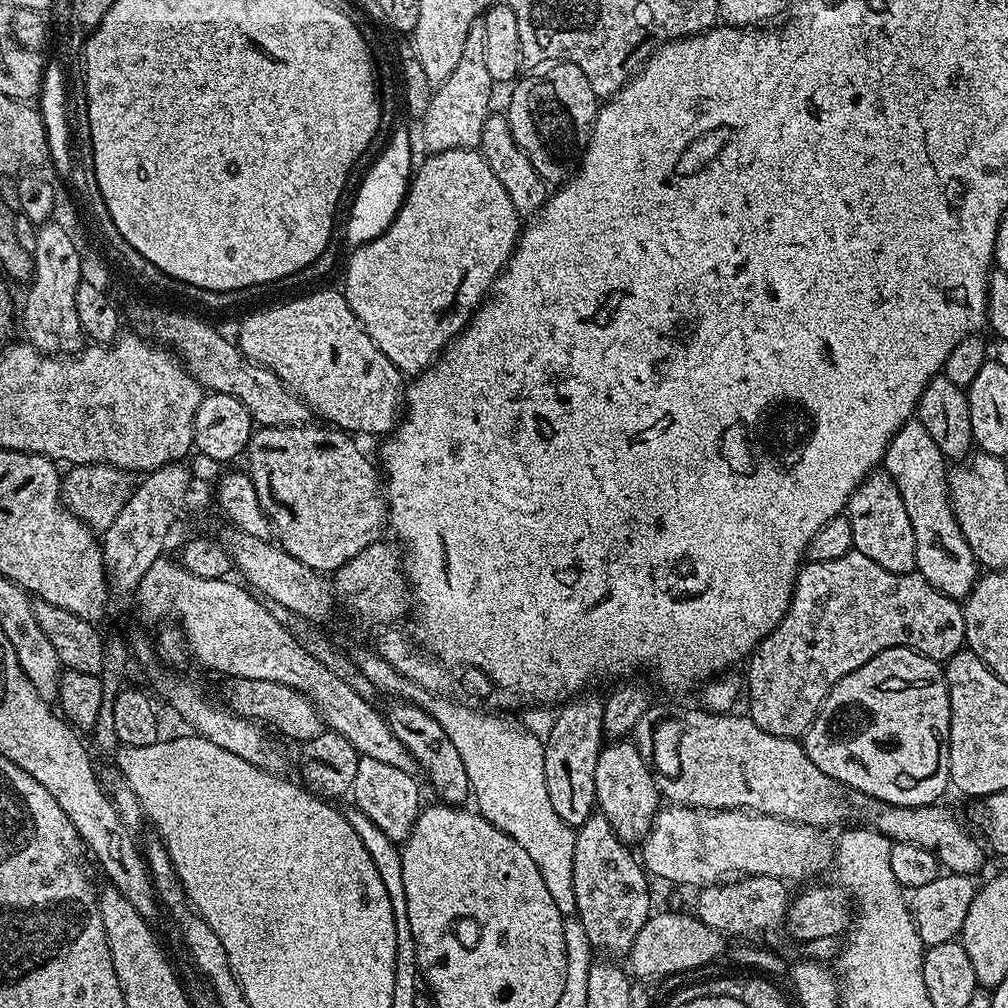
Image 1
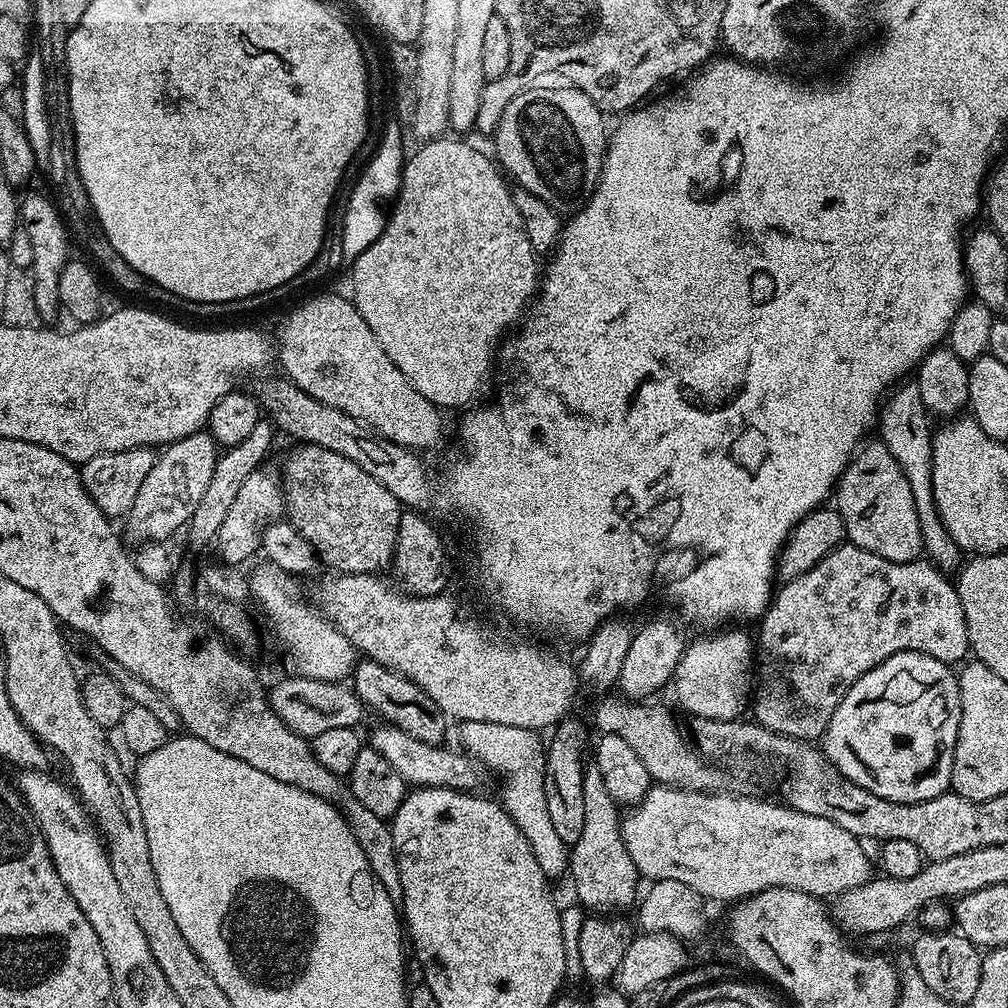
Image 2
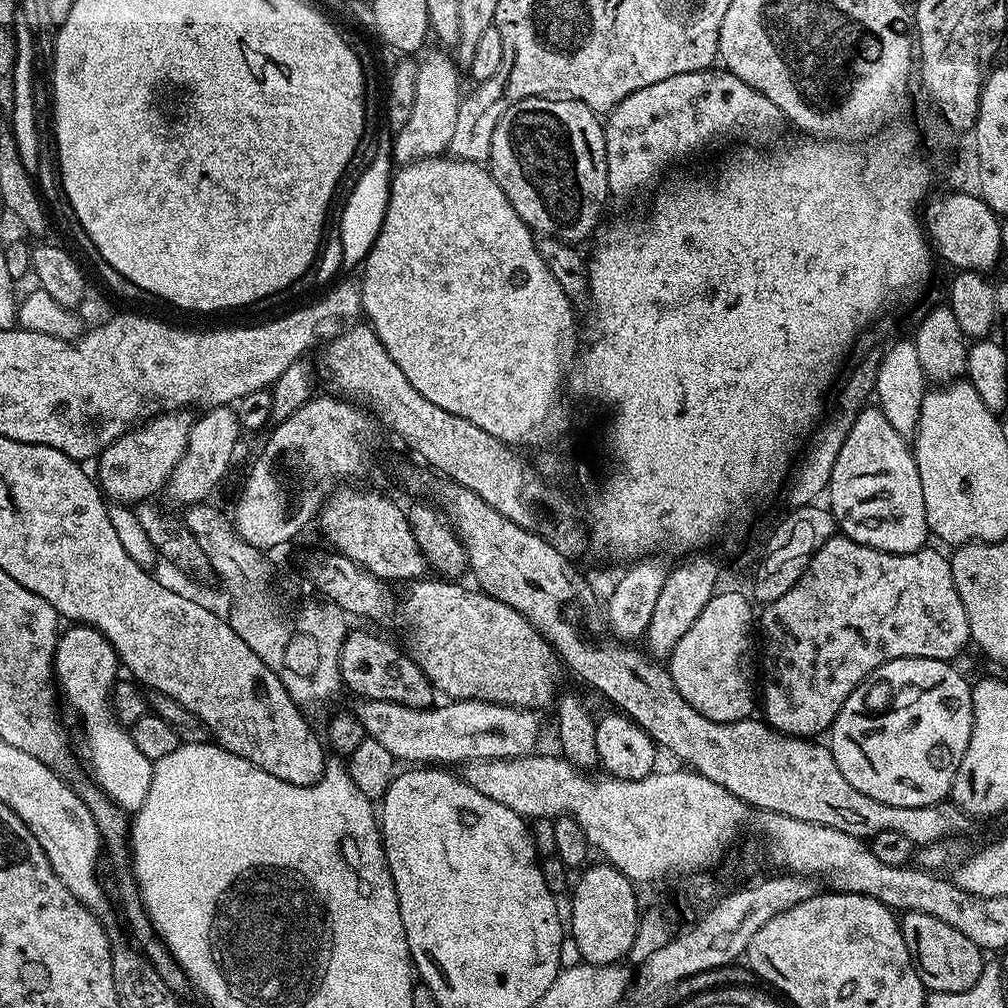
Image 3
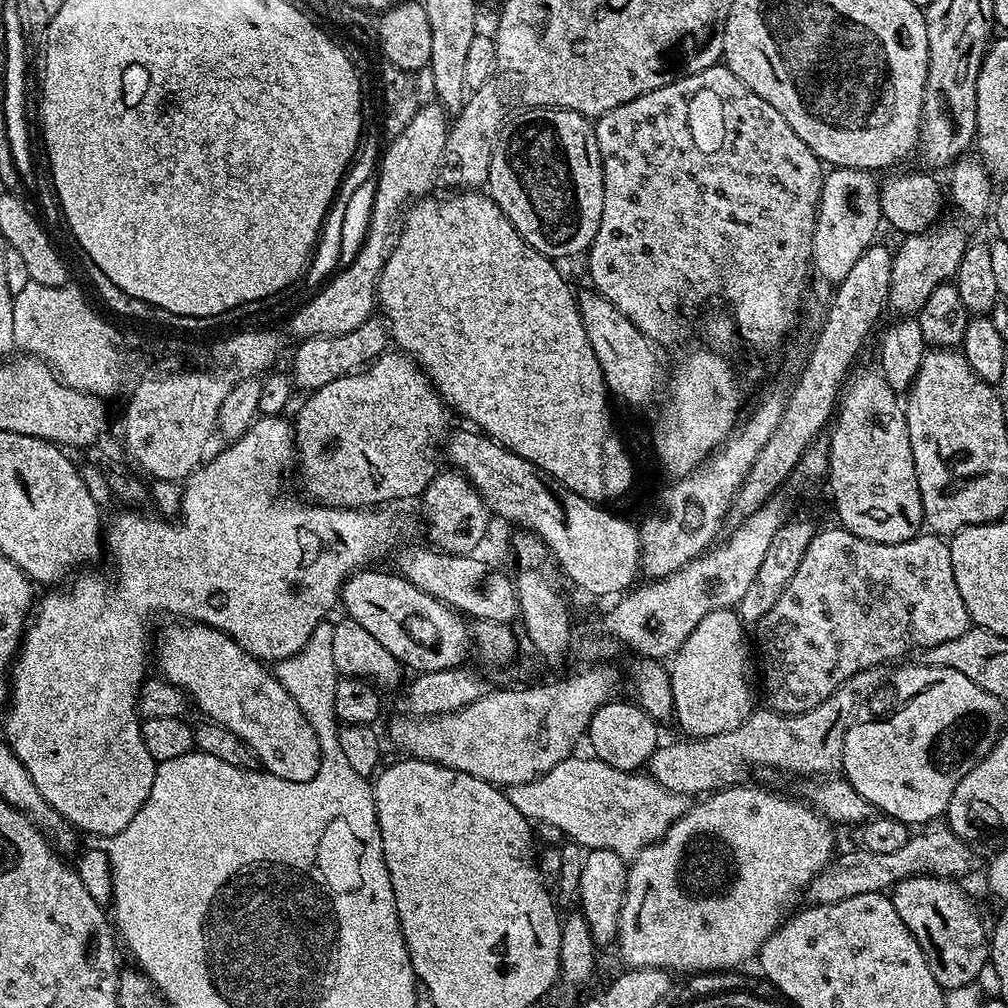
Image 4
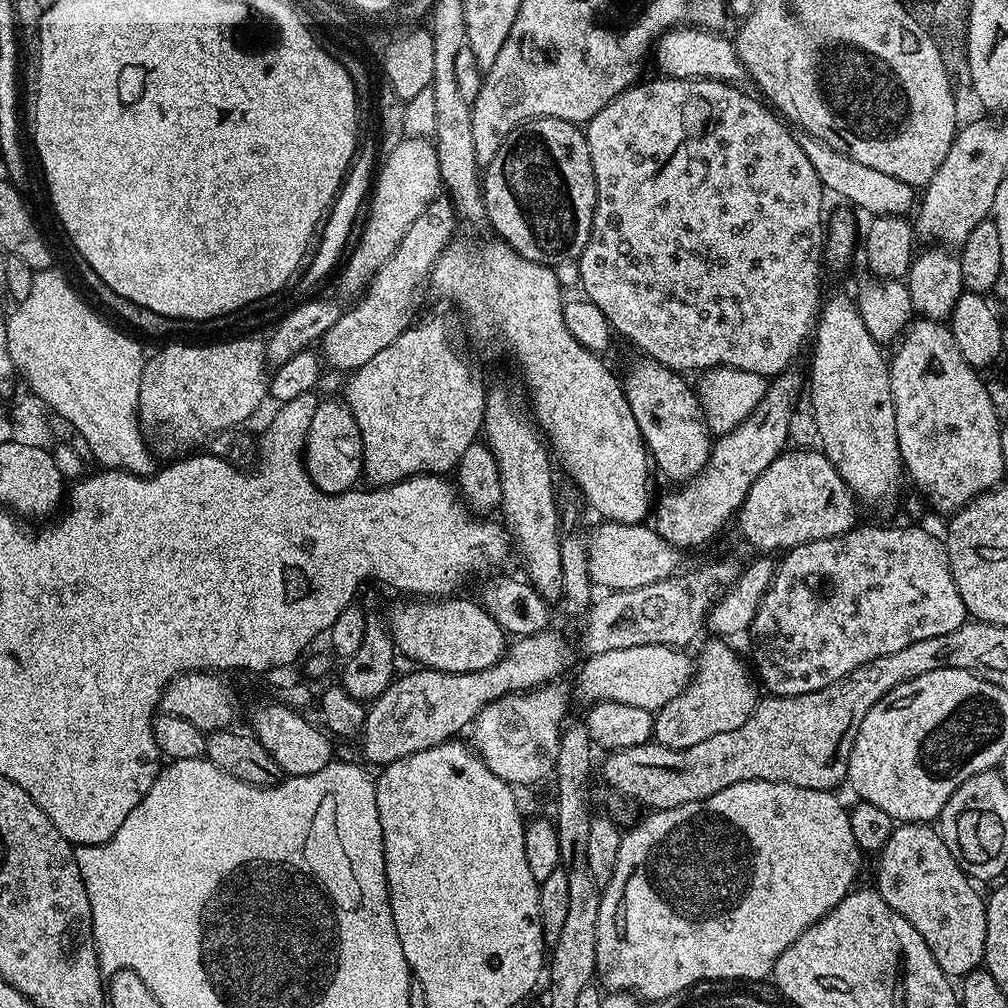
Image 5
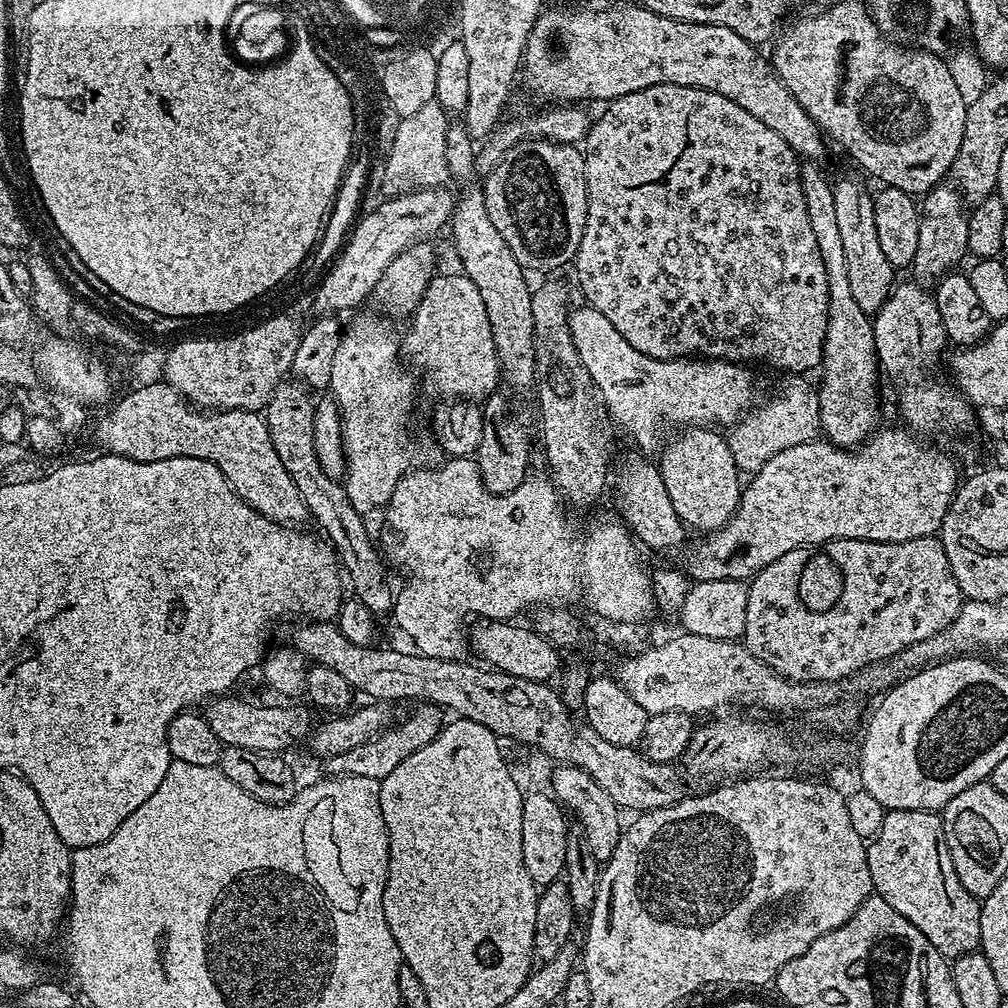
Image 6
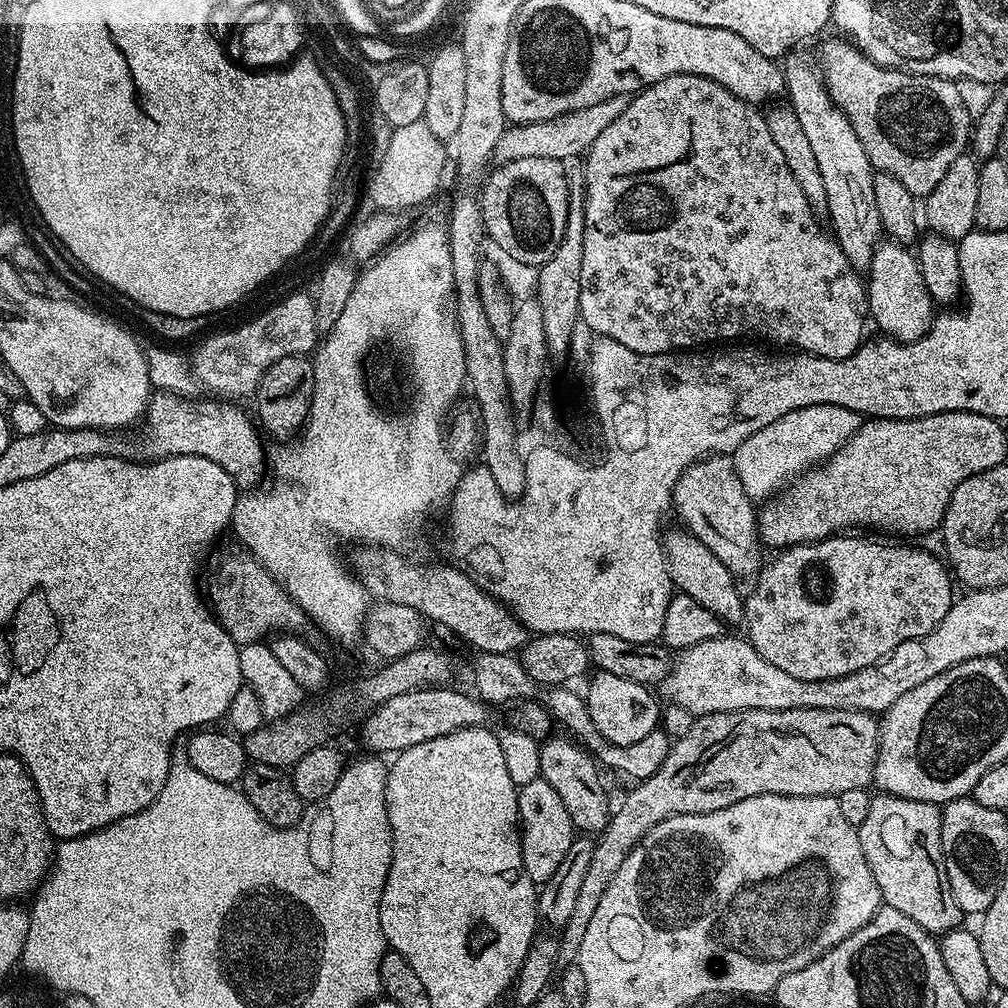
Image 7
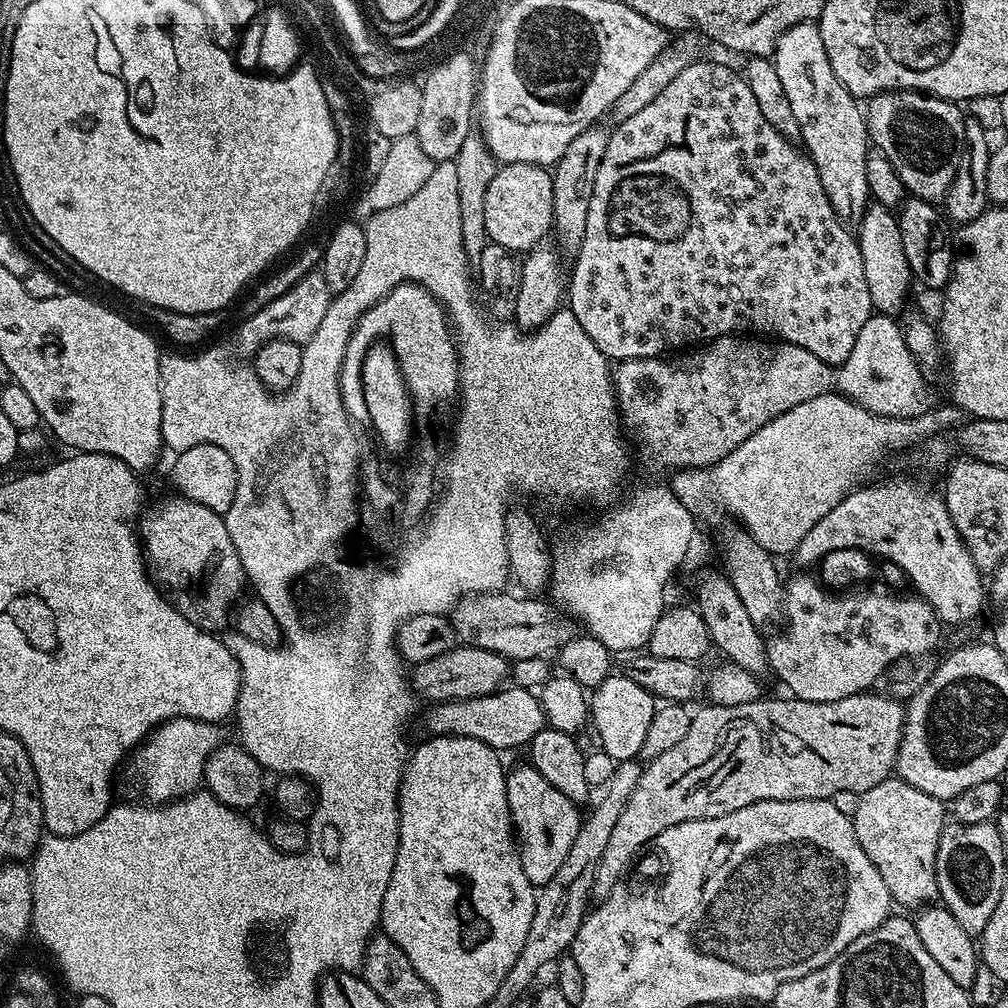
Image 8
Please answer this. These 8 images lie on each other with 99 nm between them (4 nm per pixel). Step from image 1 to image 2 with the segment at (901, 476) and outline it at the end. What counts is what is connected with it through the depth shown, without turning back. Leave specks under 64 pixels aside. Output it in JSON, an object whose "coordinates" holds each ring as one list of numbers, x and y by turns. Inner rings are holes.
{"coordinates":[[904,382,883,401,878,413,878,432,880,428,879,439,886,446,886,450,890,450,890,454,894,456,894,462,898,462,898,466,902,468,902,474,906,476,906,482,910,484,910,491,914,496,914,510,918,512,918,522,922,530,927,559,937,568,949,570,948,568,954,567,955,569,961,563,962,553,960,547,954,542,954,538,950,538,950,534,944,528,944,523,940,521,934,502,932,493,934,428,933,425,928,425,928,420,930,421,930,413,926,406,922,406,922,394,918,394,918,386,915,382]]}

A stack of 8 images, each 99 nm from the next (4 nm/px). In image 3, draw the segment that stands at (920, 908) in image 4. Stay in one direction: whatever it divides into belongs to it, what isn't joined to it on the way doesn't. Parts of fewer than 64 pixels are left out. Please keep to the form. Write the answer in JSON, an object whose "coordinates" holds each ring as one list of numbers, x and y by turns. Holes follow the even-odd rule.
{"coordinates":[[905,912,899,922,914,966,928,992,961,992,970,990,970,986,978,982,986,957,977,944,966,938,966,934,954,930,954,926,941,922,939,918,930,918,930,914]]}

